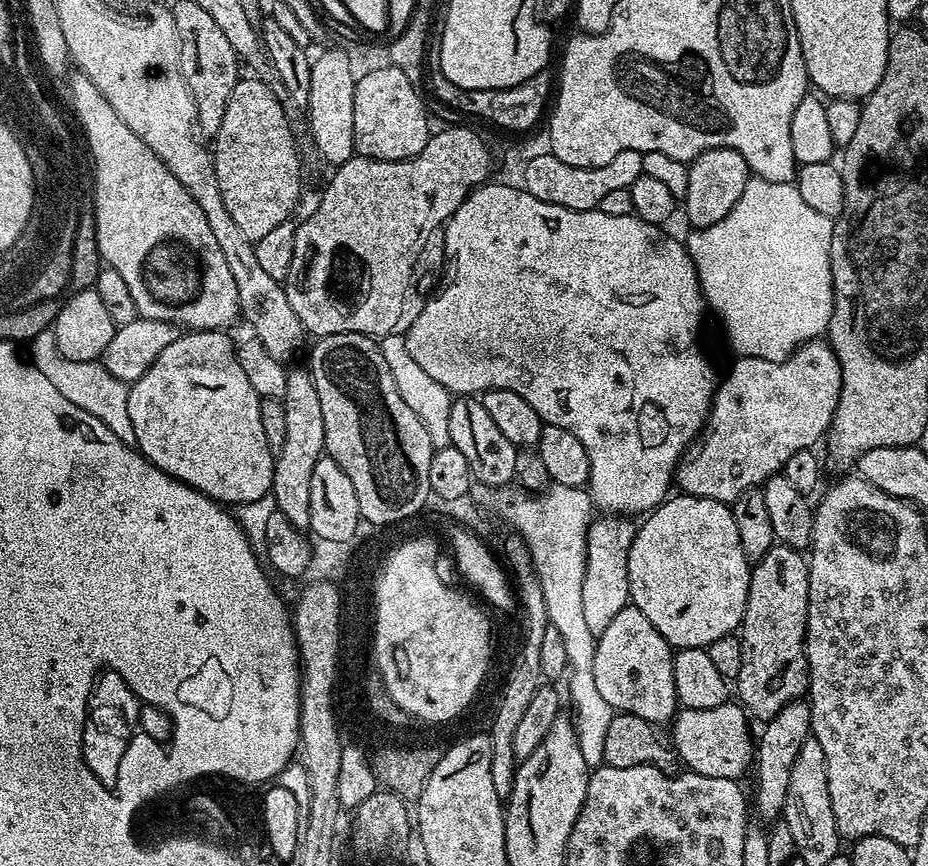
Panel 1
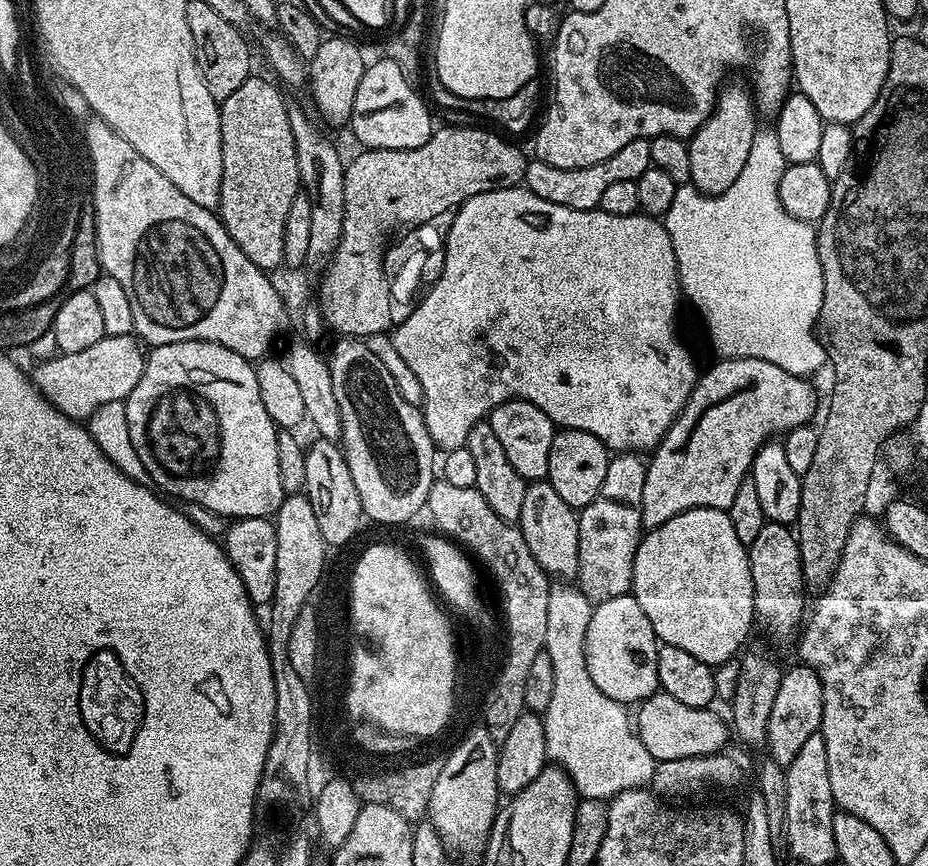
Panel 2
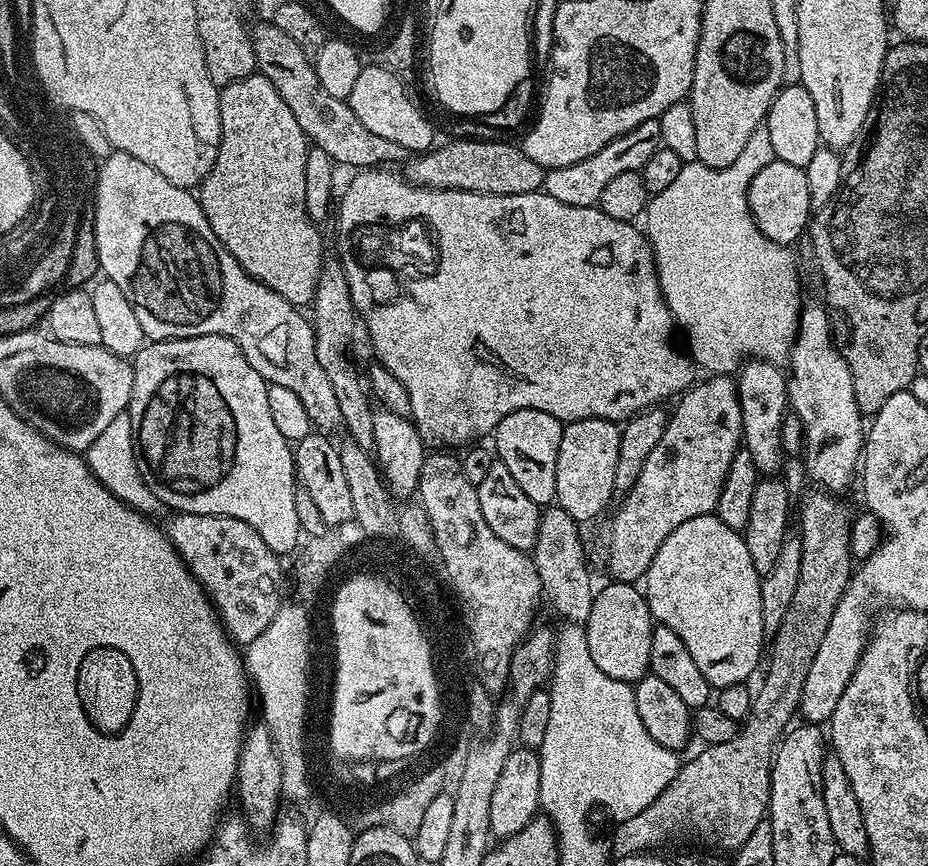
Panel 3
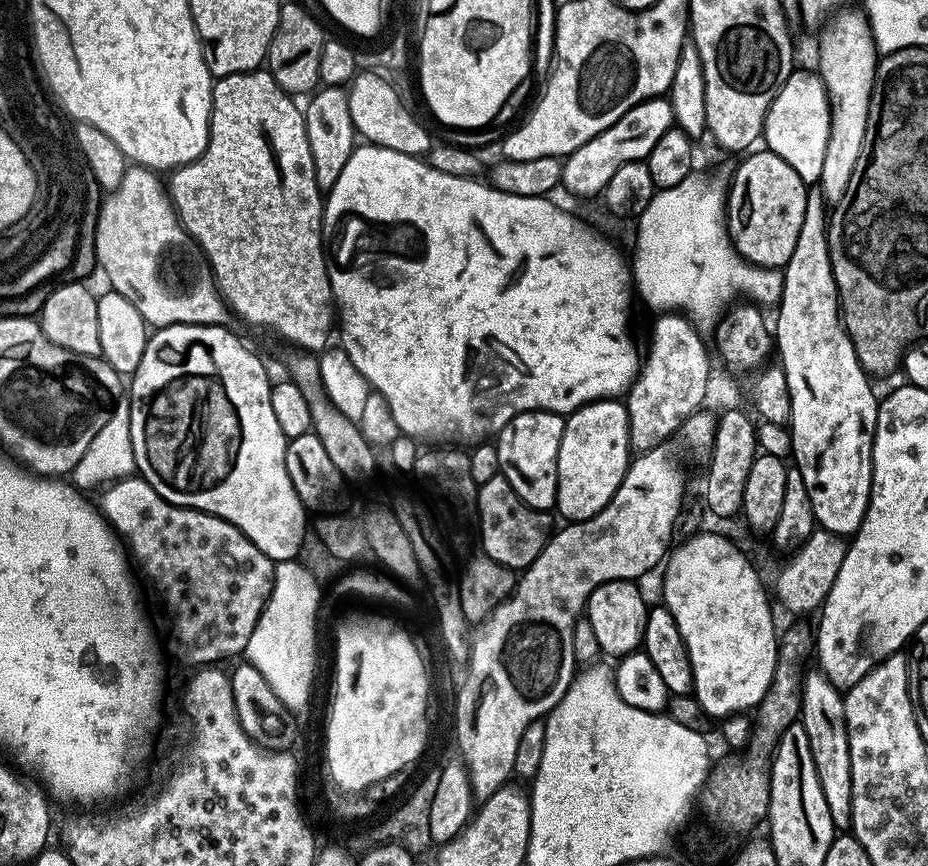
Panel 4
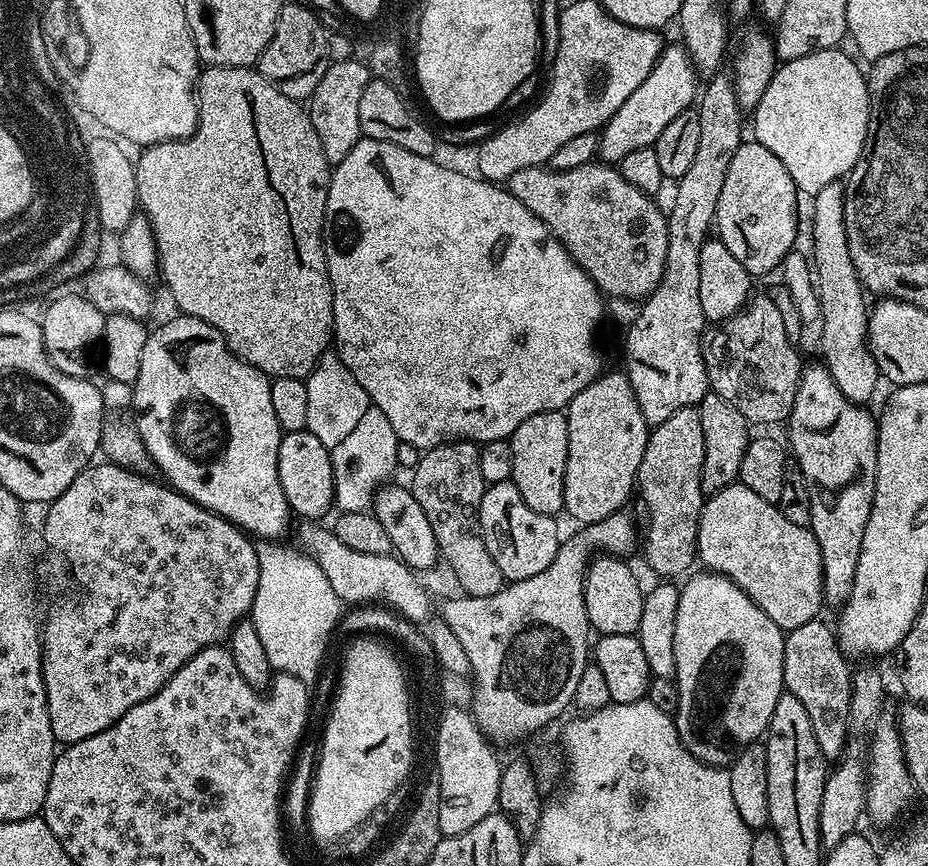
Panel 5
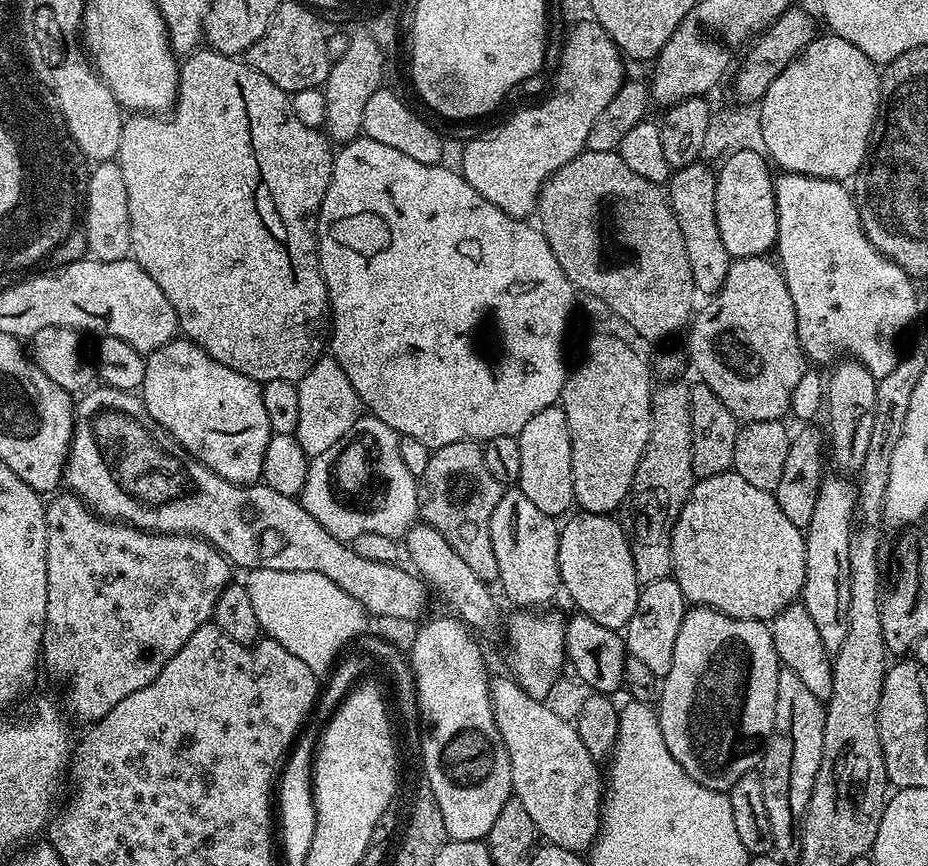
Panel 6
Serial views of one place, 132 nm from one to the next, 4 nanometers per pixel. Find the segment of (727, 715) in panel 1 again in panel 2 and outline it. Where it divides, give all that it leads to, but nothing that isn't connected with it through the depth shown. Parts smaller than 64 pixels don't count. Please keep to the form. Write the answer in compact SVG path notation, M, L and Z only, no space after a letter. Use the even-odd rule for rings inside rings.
M658 690L640 705L640 713L635 713L634 727L640 737L642 746L650 750L657 762L674 758L694 758L695 756L714 756L725 751L724 743L730 738L730 728L718 713L711 707L695 708L678 702L678 698L670 698L662 690Z

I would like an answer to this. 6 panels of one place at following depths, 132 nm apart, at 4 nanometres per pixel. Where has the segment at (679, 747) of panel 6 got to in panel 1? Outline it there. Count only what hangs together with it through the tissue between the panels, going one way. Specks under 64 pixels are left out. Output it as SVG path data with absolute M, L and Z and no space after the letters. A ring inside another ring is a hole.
M672 494L639 521L636 533L634 534L634 542L630 546L630 558L628 559L628 581L630 582L628 598L631 607L642 610L642 614L646 614L646 618L650 618L654 630L658 630L658 634L662 634L662 638L666 638L666 642L672 645L673 649L708 649L711 644L718 642L723 636L733 635L739 629L742 621L744 621L746 594L750 590L751 577L750 562L742 550L742 541L738 539L738 525L734 522L734 514L729 505L717 500L711 500L710 498L702 498L701 496Z

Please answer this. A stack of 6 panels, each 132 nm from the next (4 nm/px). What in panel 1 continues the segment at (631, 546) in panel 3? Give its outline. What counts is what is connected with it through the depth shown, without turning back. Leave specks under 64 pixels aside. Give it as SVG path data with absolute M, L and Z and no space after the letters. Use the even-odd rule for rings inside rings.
M817 338L796 349L791 356L778 362L766 358L740 356L728 373L719 381L708 421L700 435L689 444L680 457L674 473L674 484L683 495L701 496L731 505L747 488L758 488L771 476L783 469L790 454L798 450L815 449L816 443L825 439L834 410L838 406L838 394L842 386L842 374L838 358L832 353L832 345Z

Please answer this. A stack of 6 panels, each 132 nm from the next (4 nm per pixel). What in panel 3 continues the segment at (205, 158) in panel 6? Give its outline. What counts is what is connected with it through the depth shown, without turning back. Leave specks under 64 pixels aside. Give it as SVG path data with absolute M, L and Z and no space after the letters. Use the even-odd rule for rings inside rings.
M253 74L233 84L223 85L220 93L220 145L218 158L200 183L198 199L210 222L210 230L218 234L218 242L260 284L282 294L286 302L297 306L311 305L316 297L320 269L326 263L324 240L317 221L306 214L306 154L310 141L302 126L290 114L290 106L282 102L282 94L265 76Z

